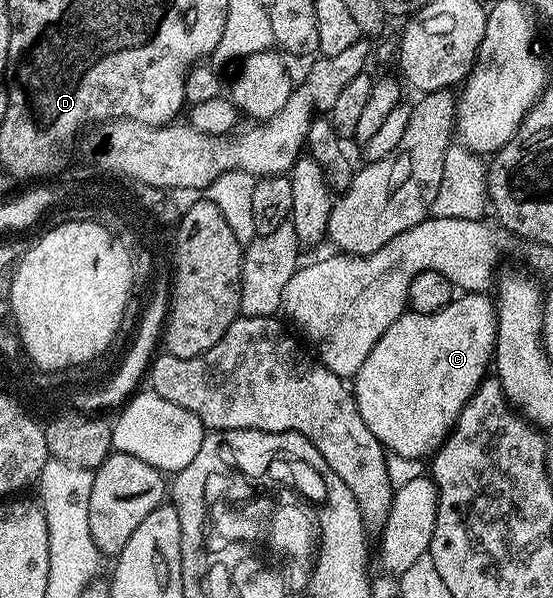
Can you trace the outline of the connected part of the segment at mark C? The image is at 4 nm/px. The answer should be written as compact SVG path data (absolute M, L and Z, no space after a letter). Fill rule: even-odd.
M461 293L433 314L401 314L382 332L378 344L370 348L370 356L366 356L354 379L356 407L362 420L366 420L366 428L378 436L385 451L398 457L427 459L447 440L462 408L466 408L470 396L489 377L495 353L496 304L491 293Z

